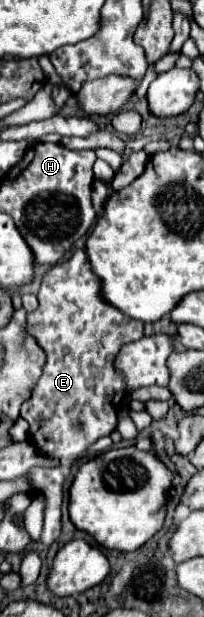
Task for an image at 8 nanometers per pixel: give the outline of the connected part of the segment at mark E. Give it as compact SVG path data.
M76 253L66 259L60 265L54 265L42 279L42 287L38 293L38 309L28 313L28 323L26 331L36 339L36 343L44 349L46 353L46 363L42 367L42 375L38 377L36 385L30 391L30 397L22 403L20 417L24 417L30 423L28 439L34 445L36 453L48 459L58 459L58 467L32 467L28 471L30 477L30 487L32 495L42 495L46 501L44 509L44 529L42 529L42 543L50 547L62 531L60 517L62 517L62 499L64 499L64 479L70 473L70 467L76 459L80 459L86 449L96 443L100 437L110 435L116 429L118 413L120 413L120 403L124 401L126 395L126 385L122 385L122 377L114 371L114 357L118 349L130 341L136 341L144 335L144 323L134 321L132 317L126 317L122 311L114 309L112 305L106 305L100 295L100 281L90 273L90 265L86 261L84 253Z

